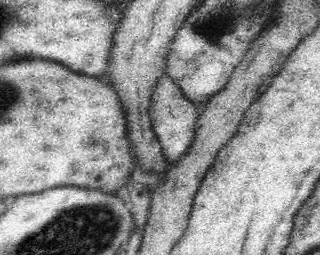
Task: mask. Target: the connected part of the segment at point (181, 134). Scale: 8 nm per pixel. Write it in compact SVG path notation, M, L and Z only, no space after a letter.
M164 73L158 77L158 81L152 89L148 113L152 122L152 129L160 142L162 153L167 159L168 168L186 153L186 149L190 147L190 143L194 139L194 127L196 127L196 119L199 115L196 107L197 105L182 93L182 90L169 74Z

